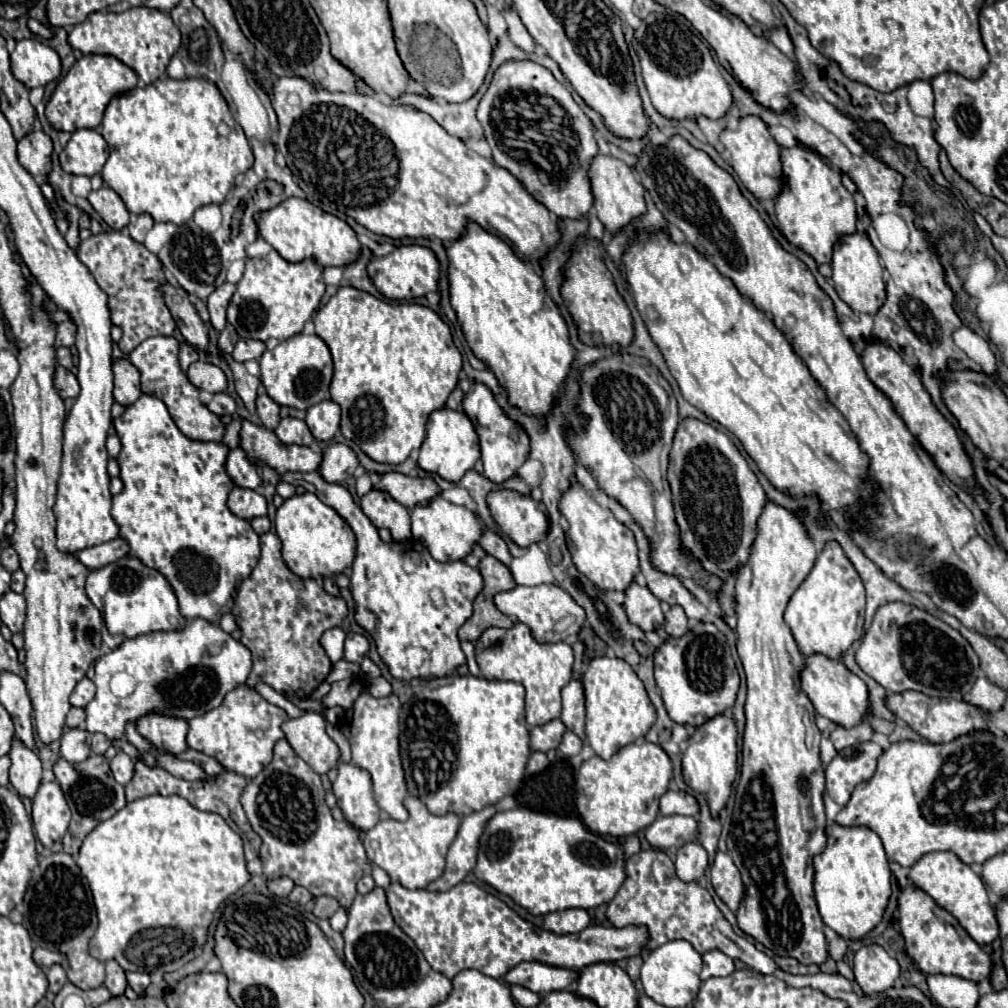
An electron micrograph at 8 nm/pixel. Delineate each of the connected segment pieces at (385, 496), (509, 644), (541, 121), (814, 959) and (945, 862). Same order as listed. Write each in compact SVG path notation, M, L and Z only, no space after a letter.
M371 489L367 495L361 497L361 509L377 529L389 529L395 541L405 541L411 537L409 509L397 503L389 493Z
M515 623L511 629L491 627L487 629L475 647L475 657L485 679L501 679L521 683L527 691L525 713L529 727L545 725L561 715L561 689L571 681L573 673L573 649L571 645L559 643L537 643L529 627Z
M507 61L491 79L491 85L477 107L477 119L485 129L485 139L491 145L493 161L515 175L535 201L545 205L559 219L581 219L593 205L591 185L587 185L587 165L597 153L593 123L583 109L573 101L571 93L559 83L549 69L535 61Z
M767 499L763 513L757 521L757 537L751 545L751 553L747 563L739 565L737 569L737 581L735 581L735 597L737 597L737 653L739 659L743 663L743 671L747 677L747 703L745 703L745 715L747 715L747 725L745 725L745 735L743 735L743 765L741 765L741 777L739 777L739 785L737 785L737 799L735 799L735 807L733 807L733 825L727 837L727 847L729 853L737 865L737 869L741 871L743 877L743 885L745 885L745 899L741 901L739 909L737 909L737 925L741 931L745 931L747 935L751 935L755 941L763 943L767 949L771 949L775 955L779 957L793 957L803 965L815 963L821 965L827 959L827 941L823 935L823 921L819 917L817 911L817 903L815 903L815 895L811 889L811 881L813 881L813 873L811 873L811 857L815 853L819 853L819 849L823 849L825 845L825 807L823 807L823 791L825 791L825 769L819 757L819 739L821 735L813 735L813 739L807 743L807 727L803 723L803 715L809 713L813 715L813 705L807 699L807 695L799 689L799 647L791 635L791 629L787 627L787 623L783 621L783 611L793 595L793 591L803 583L803 579L807 577L807 573L813 569L813 563L817 559L817 547L813 543L813 539L809 537L805 525L803 525L803 517L797 511L791 511L787 507L781 507L777 503L773 503L771 499Z
M941 851L941 853L923 855L911 867L909 879L913 881L913 885L919 885L919 889L929 893L943 909L947 909L979 945L993 943L999 937L999 925L995 919L995 911L989 903L989 895L987 895L987 889L981 877L969 865L965 865L955 853Z

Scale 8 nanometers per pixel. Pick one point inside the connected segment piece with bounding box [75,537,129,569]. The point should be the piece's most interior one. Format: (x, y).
(100, 555)

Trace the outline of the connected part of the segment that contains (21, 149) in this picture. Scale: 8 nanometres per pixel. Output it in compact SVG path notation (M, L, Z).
M31 131L17 141L19 163L31 175L47 175L51 171L51 139L43 131Z

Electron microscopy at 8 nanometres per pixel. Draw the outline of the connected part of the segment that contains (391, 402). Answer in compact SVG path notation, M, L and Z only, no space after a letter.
M339 287L337 293L317 309L313 323L317 335L327 343L333 355L335 375L331 381L331 399L341 407L343 435L357 443L377 463L403 463L411 449L421 447L429 413L445 407L449 393L457 385L463 361L457 347L453 347L447 323L425 305L389 305L355 287Z

